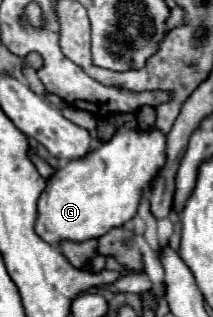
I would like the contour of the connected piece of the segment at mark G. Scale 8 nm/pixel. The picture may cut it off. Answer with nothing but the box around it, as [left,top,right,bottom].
[36,124,166,244]

